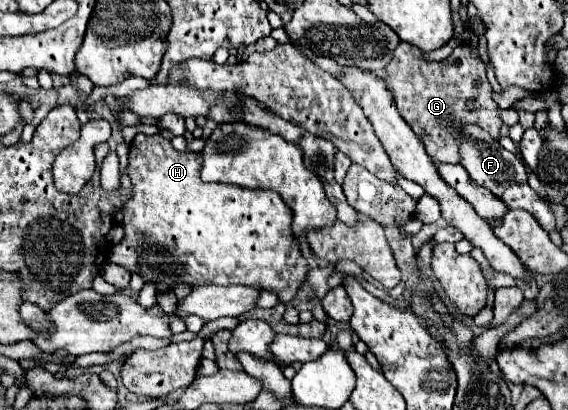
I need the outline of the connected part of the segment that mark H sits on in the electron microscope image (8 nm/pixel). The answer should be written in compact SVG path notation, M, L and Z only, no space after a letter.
M137 134L131 142L131 150L129 150L129 176L133 182L133 198L131 202L127 202L127 206L123 206L123 230L125 236L119 244L113 246L111 250L111 262L127 268L129 272L135 272L143 278L145 284L155 284L157 292L167 292L169 288L181 284L187 284L191 288L195 286L205 286L205 284L251 284L251 286L259 286L263 290L271 290L279 296L281 302L291 302L293 296L297 294L299 286L305 280L307 274L307 262L299 252L299 244L291 232L291 208L281 200L281 196L277 192L271 190L247 190L247 188L237 188L231 184L205 184L199 178L199 154L195 152L177 152L171 142L167 138L163 138L161 134L155 136L145 136L145 134Z

